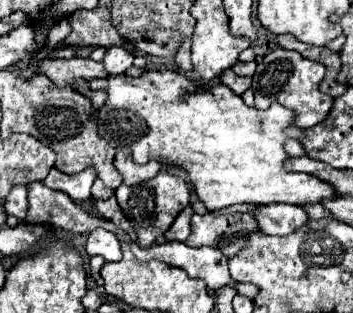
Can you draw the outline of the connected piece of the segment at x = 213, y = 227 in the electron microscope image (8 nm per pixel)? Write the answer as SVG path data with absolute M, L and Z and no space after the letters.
M193 214L191 234L185 242L189 246L213 246L231 258L247 248L247 236L251 232L259 232L253 214Z

